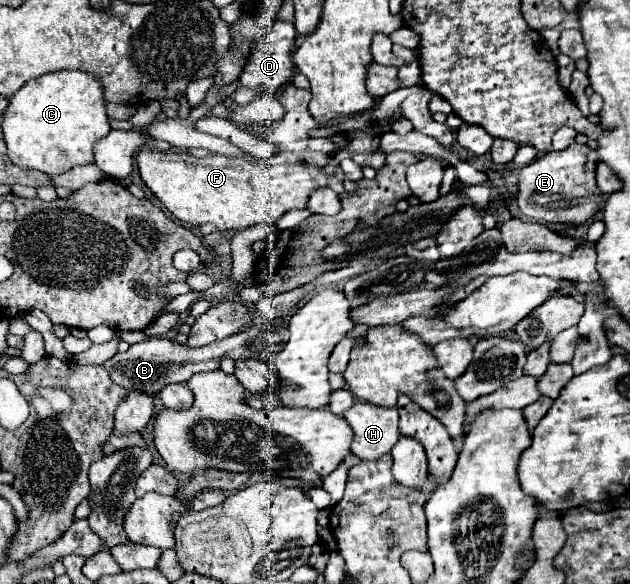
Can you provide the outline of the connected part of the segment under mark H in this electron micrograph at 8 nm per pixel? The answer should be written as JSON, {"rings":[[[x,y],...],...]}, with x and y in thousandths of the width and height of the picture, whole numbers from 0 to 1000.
{"rings":[[[563,690],[544,707],[544,717],[560,735],[557,776],[573,789],[592,789],[614,779],[637,748],[630,735],[630,700],[598,697],[589,690]]]}

